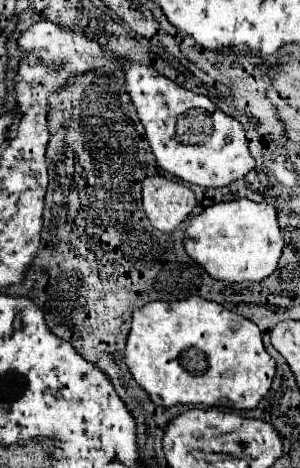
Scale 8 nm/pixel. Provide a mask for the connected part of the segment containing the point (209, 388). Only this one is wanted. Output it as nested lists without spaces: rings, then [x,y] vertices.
[[[199,296],[175,302],[149,302],[135,310],[125,346],[125,362],[137,384],[147,390],[155,404],[165,408],[175,404],[201,404],[207,408],[251,410],[267,394],[275,376],[275,360],[267,354],[257,324]]]

